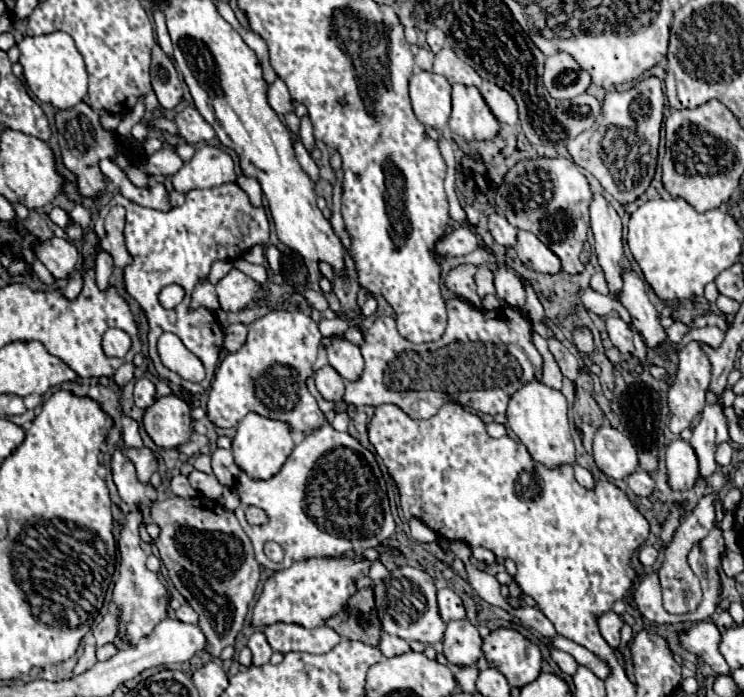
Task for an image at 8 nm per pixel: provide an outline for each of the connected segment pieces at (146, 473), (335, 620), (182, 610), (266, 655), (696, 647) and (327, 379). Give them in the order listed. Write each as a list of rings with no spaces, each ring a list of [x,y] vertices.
[[[139,447],[139,449],[123,449],[123,451],[125,451],[125,455],[133,461],[135,469],[137,469],[139,481],[147,483],[149,477],[151,477],[151,473],[157,471],[157,457],[155,457],[155,453],[153,453],[151,449],[147,449],[147,447]]]
[[[371,587],[359,589],[339,615],[327,619],[327,625],[333,627],[345,639],[361,641],[377,647],[383,629],[379,625],[379,617],[375,609],[373,589]]]
[[[187,603],[181,605],[175,613],[177,613],[177,619],[183,621],[183,623],[191,623],[191,625],[197,623],[197,613],[195,613],[195,609],[191,609]]]
[[[255,631],[249,637],[247,647],[253,653],[253,665],[265,665],[265,663],[269,663],[273,651],[271,651],[271,647],[269,647],[269,643],[267,643],[267,639],[265,639],[265,635],[261,631]]]
[[[701,621],[679,633],[679,639],[687,651],[701,657],[719,675],[727,675],[727,661],[719,653],[719,637],[721,631],[711,621]]]
[[[325,365],[317,371],[315,385],[317,385],[317,391],[321,393],[321,397],[325,401],[337,403],[337,401],[343,399],[343,389],[345,389],[343,377],[331,365]]]

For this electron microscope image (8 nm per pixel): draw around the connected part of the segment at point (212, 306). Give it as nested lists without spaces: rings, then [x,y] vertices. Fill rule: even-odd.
[[[209,279],[199,281],[199,285],[195,285],[193,293],[191,293],[191,305],[193,307],[205,307],[209,311],[217,311],[219,309],[219,301],[215,295],[215,285]]]

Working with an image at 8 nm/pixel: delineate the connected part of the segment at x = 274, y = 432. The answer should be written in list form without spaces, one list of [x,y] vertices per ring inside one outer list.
[[[247,413],[237,425],[237,435],[233,437],[233,457],[239,469],[255,479],[269,479],[283,467],[287,455],[293,451],[293,433],[285,421],[275,421],[269,417],[259,417],[257,413]]]

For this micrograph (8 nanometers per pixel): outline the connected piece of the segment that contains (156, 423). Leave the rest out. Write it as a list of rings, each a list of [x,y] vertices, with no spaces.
[[[175,395],[161,397],[145,411],[143,425],[155,445],[165,449],[179,447],[187,443],[193,433],[191,407]]]

